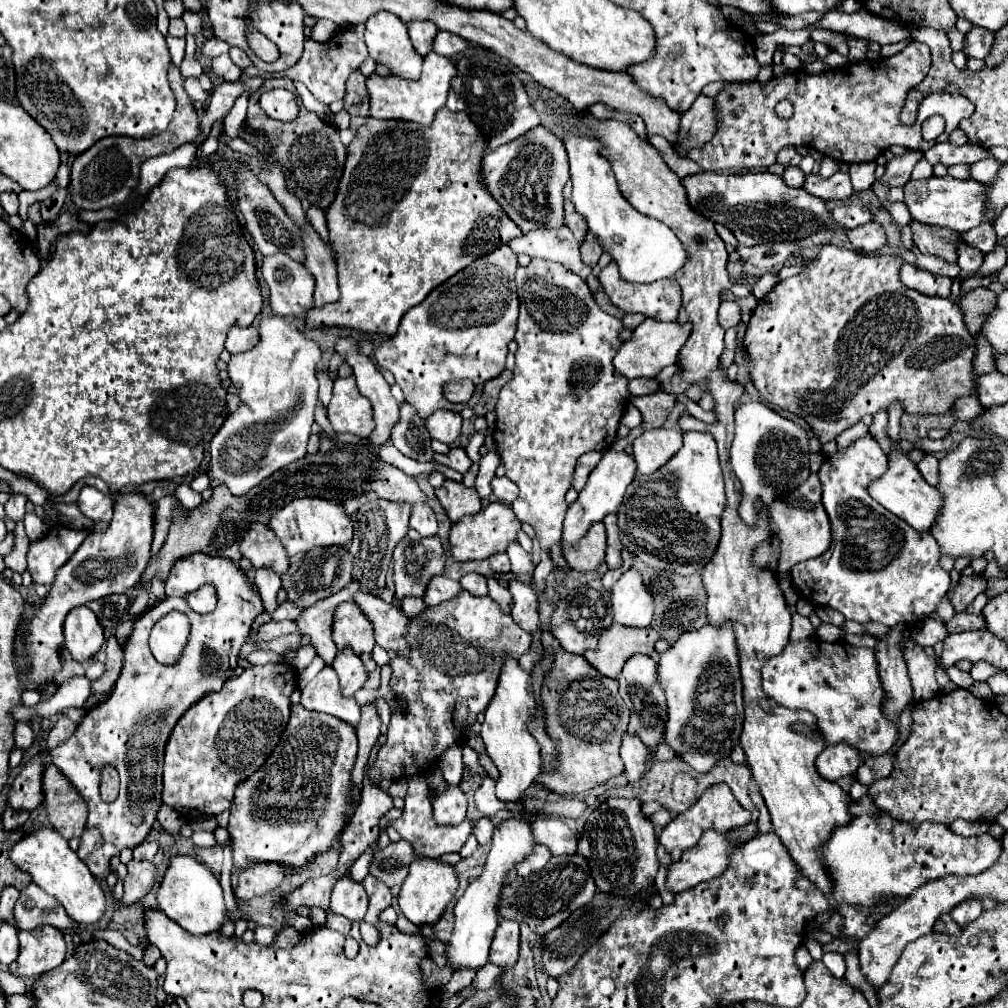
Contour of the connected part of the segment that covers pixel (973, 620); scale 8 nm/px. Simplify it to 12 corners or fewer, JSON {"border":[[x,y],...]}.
{"border":[[956,613],[946,623],[948,633],[986,629],[984,615]]}

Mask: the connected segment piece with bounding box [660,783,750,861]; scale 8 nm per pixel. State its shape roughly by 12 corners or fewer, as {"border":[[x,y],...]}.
{"border":[[718,783],[662,829],[660,845],[680,861],[706,829],[750,823],[728,785]]}

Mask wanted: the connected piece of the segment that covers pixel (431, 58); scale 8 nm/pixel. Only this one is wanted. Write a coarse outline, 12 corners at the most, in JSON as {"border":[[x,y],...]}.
{"border":[[430,51],[422,75],[368,75],[370,115],[430,125],[456,67]]}

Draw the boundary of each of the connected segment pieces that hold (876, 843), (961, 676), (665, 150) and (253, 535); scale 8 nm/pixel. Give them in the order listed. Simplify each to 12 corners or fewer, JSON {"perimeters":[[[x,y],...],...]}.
{"perimeters":[[[856,817],[822,853],[834,897],[872,907],[992,867],[1002,843]],[[942,667],[958,687],[972,687],[974,679],[960,669]],[[664,137],[648,141],[660,151],[668,167],[684,179],[702,171],[688,157],[680,157]],[[254,523],[240,545],[254,569],[282,577],[290,565],[268,525]]]}

